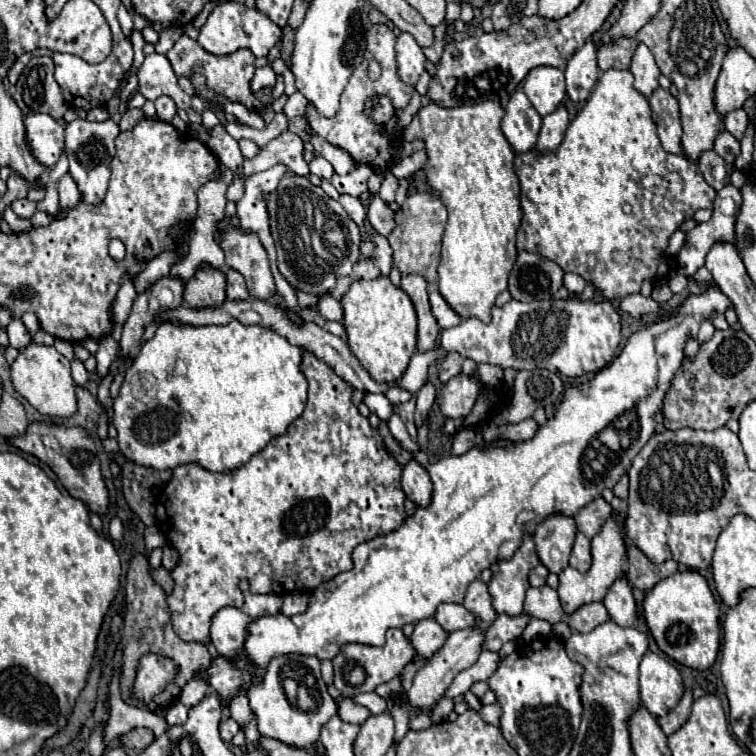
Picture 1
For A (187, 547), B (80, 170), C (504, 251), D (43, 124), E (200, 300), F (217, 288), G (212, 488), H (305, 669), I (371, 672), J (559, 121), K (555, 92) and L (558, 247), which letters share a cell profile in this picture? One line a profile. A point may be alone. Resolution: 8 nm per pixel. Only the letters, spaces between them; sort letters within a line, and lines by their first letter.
A G
B
C
D
E F
H
I
J
K
L

